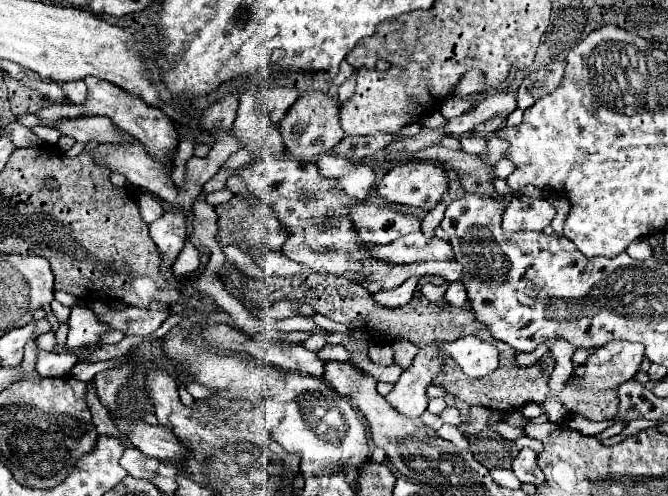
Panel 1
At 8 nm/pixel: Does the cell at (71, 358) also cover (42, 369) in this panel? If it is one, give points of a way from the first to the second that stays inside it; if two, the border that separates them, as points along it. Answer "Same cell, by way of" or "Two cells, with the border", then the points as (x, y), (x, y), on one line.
Same cell, by way of (55, 361)

